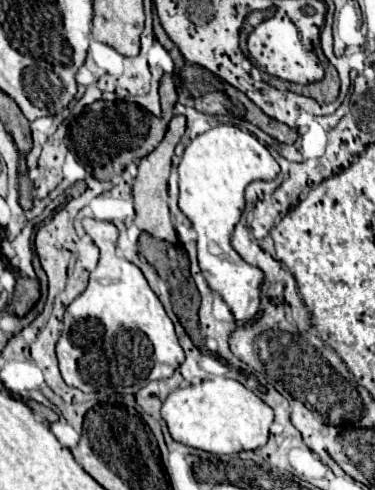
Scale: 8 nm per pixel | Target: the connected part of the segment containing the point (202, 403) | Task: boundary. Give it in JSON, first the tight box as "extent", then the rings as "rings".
{"extent":[162,377,274,455],"rings":[[[216,377],[186,389],[172,391],[162,405],[162,419],[166,421],[174,441],[214,455],[232,455],[240,451],[254,451],[266,445],[274,413],[242,383]]]}

